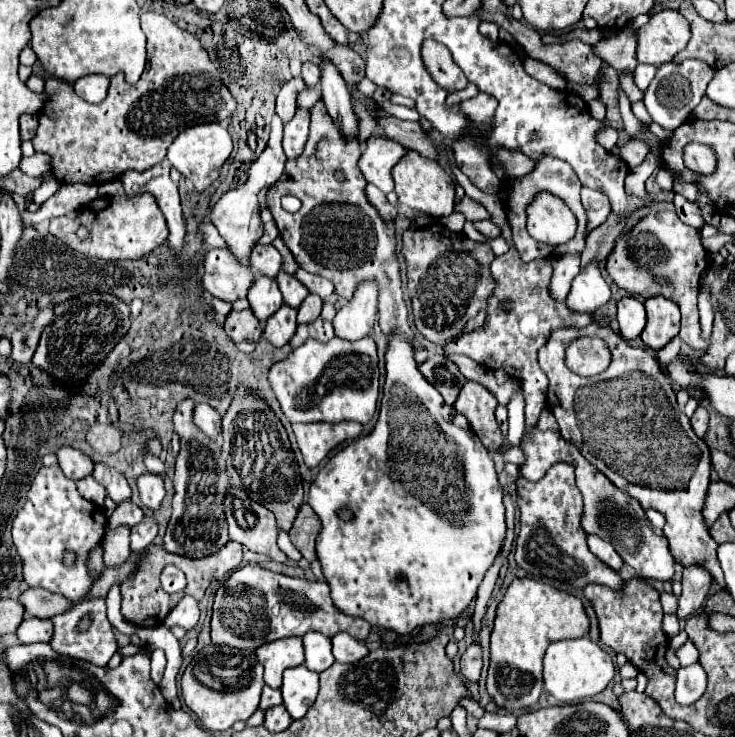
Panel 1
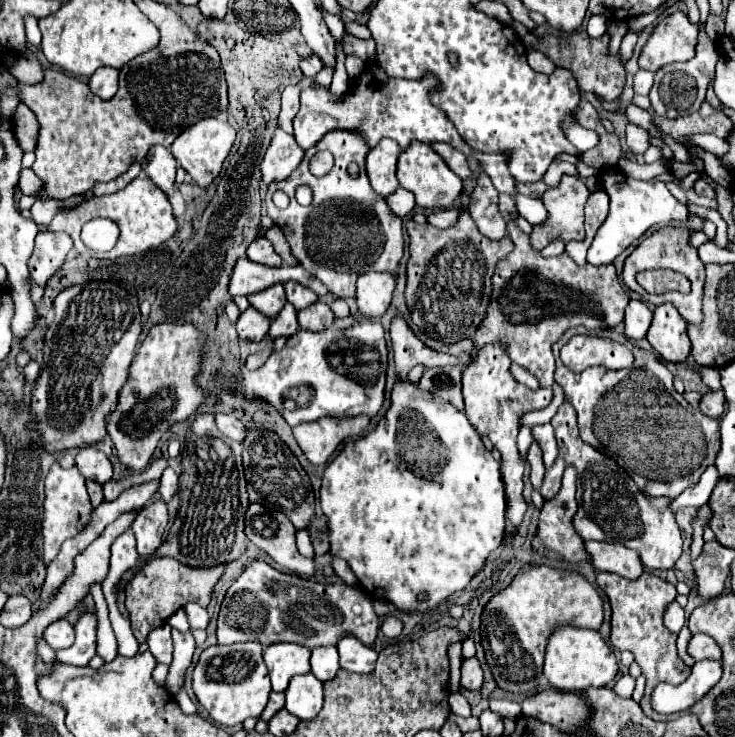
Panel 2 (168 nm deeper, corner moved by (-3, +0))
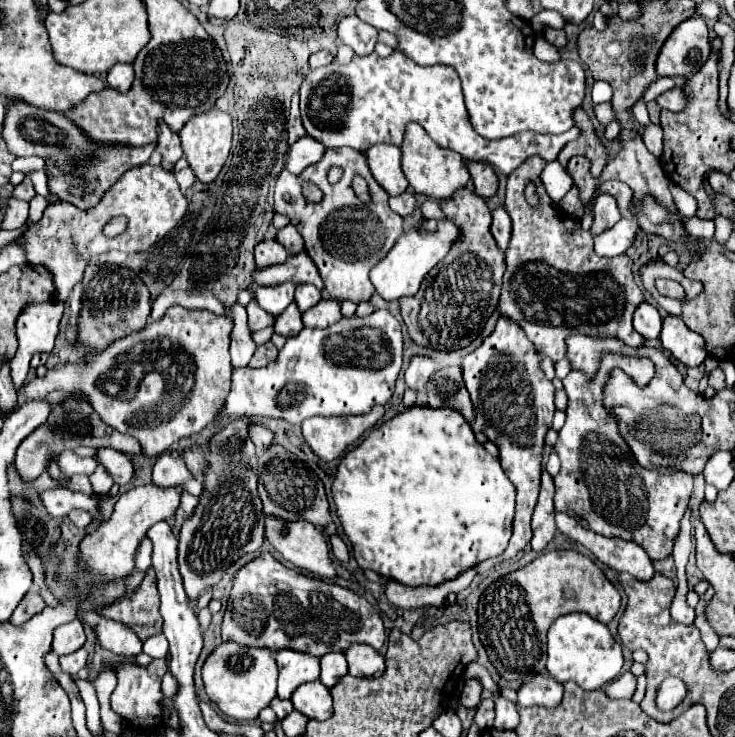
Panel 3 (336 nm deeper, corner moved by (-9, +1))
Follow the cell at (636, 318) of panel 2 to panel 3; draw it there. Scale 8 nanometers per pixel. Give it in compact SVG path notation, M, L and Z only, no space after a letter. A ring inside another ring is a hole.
M641 302L633 314L633 326L645 340L657 338L661 332L661 316L657 308L649 302Z

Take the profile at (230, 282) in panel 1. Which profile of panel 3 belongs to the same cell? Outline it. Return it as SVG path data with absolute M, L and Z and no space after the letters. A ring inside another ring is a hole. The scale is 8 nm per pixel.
M307 252L289 256L287 262L283 262L283 264L273 264L267 268L253 270L255 286L275 286L275 284L283 284L283 282L313 284L315 288L323 290L323 280L321 280L313 260L307 256Z

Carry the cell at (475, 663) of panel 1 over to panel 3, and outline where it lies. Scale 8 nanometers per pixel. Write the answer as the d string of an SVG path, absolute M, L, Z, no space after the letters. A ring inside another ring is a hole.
M469 678L465 680L465 688L461 692L461 704L467 706L467 708L473 708L473 706L479 706L481 702L481 682L477 678Z

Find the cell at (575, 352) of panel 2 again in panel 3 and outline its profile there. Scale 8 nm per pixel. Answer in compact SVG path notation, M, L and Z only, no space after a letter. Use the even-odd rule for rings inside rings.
M603 354L599 370L593 378L581 370L567 374L563 380L569 398L565 410L567 420L559 430L559 440L555 444L561 460L561 470L553 478L555 510L569 514L583 528L597 534L637 542L651 560L665 560L671 556L675 540L681 532L681 520L693 492L693 478L683 472L659 474L637 464L633 452L619 436L615 420L603 412L603 384L611 368L625 370L641 386L653 376L653 362L649 358L617 354Z

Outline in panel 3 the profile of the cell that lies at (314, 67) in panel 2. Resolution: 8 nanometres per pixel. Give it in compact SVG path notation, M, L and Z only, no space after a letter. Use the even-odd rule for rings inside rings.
M321 50L310 55L309 64L312 68L319 68L331 64L333 59L334 56L331 53L325 50Z

